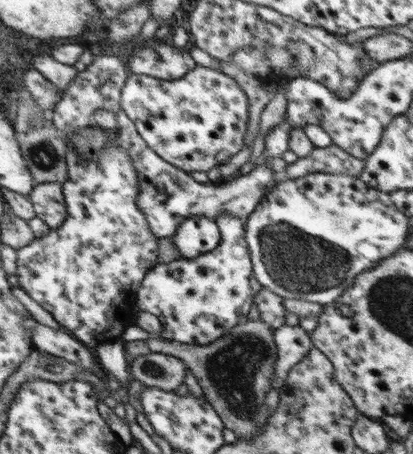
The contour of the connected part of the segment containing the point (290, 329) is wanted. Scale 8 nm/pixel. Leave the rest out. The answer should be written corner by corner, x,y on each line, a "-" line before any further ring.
281,325
274,331
275,346
277,346
277,361
275,374
272,377
271,389
279,391
288,378
289,370
311,351
313,342
300,325

